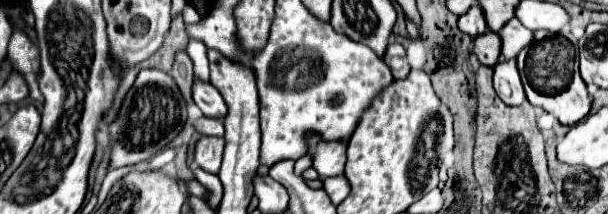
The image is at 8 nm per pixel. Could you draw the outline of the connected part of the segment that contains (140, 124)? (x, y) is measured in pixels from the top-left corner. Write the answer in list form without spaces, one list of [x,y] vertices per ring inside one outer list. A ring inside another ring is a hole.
[[[158,69],[140,71],[134,87],[128,91],[124,99],[116,123],[110,125],[112,135],[110,169],[150,161],[168,141],[172,141],[180,133],[182,125],[186,123],[186,117],[188,117],[186,101],[180,95],[174,79]]]

